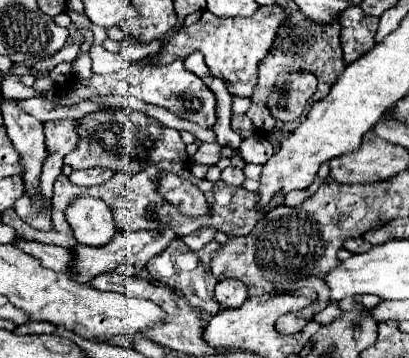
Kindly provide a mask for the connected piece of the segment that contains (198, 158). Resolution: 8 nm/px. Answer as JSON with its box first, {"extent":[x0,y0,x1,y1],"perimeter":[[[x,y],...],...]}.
{"extent":[192,141,222,165],"perimeter":[[[214,141],[214,143],[202,143],[202,145],[198,147],[198,151],[194,153],[192,161],[196,164],[216,165],[218,159],[220,159],[220,151],[222,151],[222,145],[216,143],[216,141]]]}

